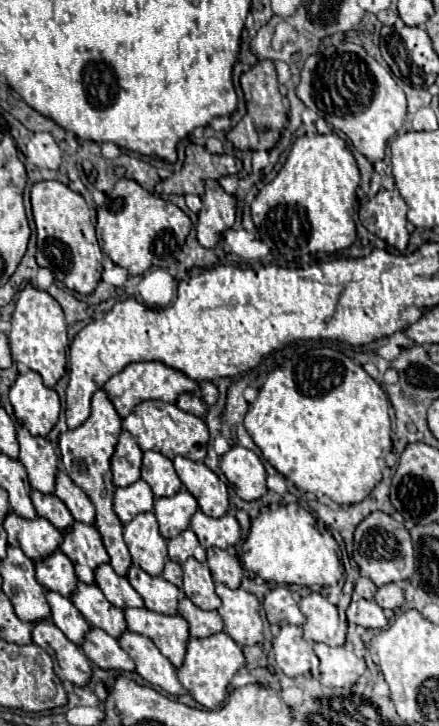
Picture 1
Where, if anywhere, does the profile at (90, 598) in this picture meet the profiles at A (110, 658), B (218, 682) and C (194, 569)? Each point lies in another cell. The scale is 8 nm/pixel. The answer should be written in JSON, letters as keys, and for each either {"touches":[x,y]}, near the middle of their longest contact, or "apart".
{"A":{"touches":[104,631]},"B":"apart","C":"apart"}

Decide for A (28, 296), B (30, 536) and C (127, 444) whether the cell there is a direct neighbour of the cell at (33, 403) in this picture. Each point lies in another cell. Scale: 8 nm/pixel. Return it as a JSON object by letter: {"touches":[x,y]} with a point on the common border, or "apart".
{"A":{"touches":[41,378]},"B":"apart","C":"apart"}

